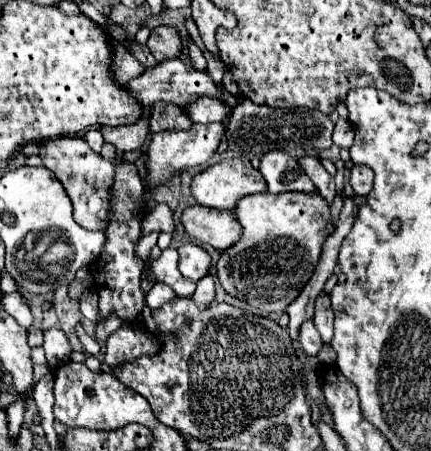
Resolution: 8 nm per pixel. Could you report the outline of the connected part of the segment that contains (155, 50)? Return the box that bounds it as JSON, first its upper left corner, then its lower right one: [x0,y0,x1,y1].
[148,27,182,61]

